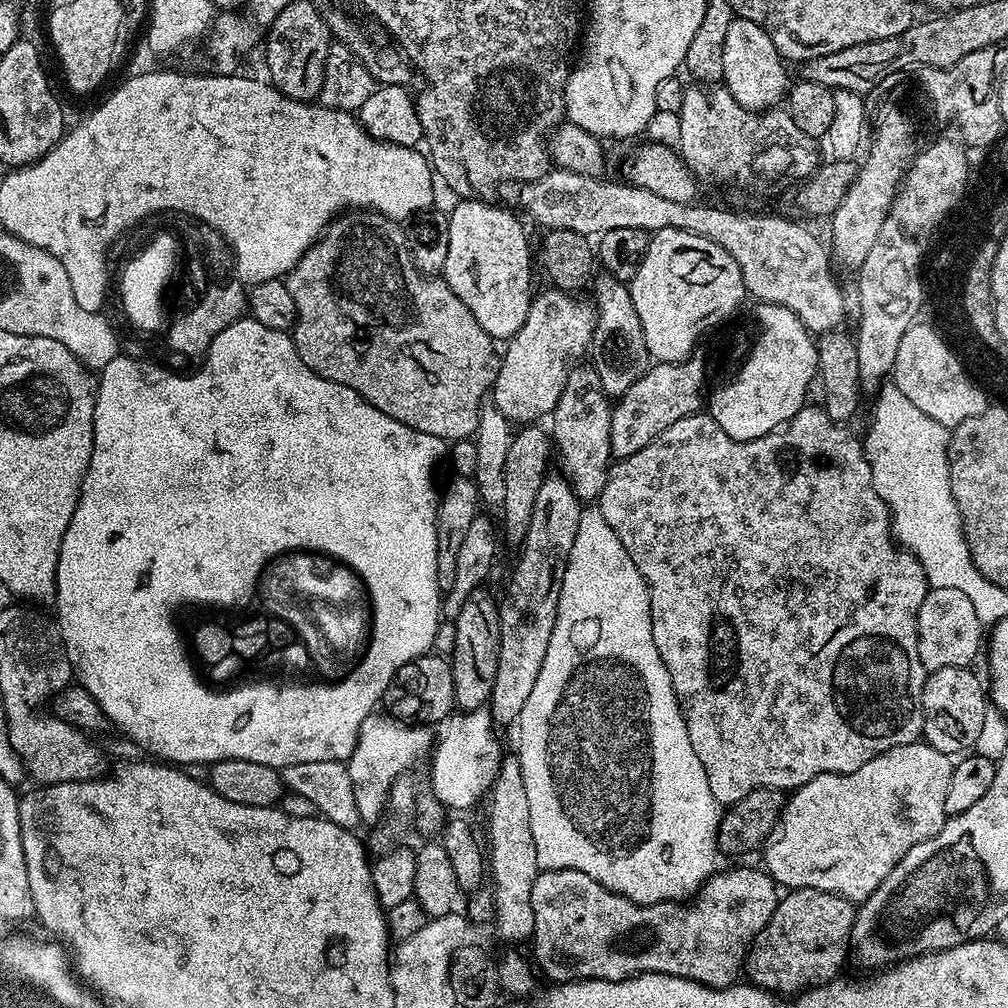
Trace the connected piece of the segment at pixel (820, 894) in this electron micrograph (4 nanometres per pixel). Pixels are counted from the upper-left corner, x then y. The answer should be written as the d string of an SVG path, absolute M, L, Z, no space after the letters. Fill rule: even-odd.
M793 888L779 897L770 922L754 938L752 947L748 949L746 976L757 988L765 988L767 992L791 998L799 993L807 992L818 984L829 984L841 975L840 967L850 956L852 947L852 931L856 921L856 908L846 898L838 894L830 894L813 888Z

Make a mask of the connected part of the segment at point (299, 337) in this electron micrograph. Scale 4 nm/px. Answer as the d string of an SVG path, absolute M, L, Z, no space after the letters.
M371 210L345 211L321 232L319 240L311 244L304 257L288 271L286 283L290 290L290 298L296 307L296 322L290 329L292 344L298 350L298 358L302 358L302 362L306 362L306 366L310 366L314 374L330 378L342 386L350 386L350 390L354 390L362 399L370 402L370 406L382 410L382 414L414 430L422 430L422 434L434 434L445 442L475 437L476 428L480 424L480 409L491 393L492 384L496 381L500 369L501 357L498 355L497 345L492 337L486 334L486 330L478 326L478 318L470 314L466 302L462 302L462 298L458 298L458 294L450 290L443 278L427 275L417 268L408 249L405 229L397 221Z

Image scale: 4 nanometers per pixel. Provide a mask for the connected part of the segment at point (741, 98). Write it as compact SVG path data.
M733 17L722 52L723 85L734 95L739 105L752 111L775 107L790 84L785 61L766 30L749 19Z

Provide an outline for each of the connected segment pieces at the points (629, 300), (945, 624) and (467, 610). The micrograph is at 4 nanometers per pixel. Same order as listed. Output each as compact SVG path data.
M598 276L595 277L596 296L594 295L596 329L590 345L590 360L598 378L602 378L602 390L610 398L619 398L648 371L650 357L646 350L646 338L642 334L638 310L634 310L634 298L628 293L628 284L619 280L617 276Z
M929 588L918 610L918 658L922 658L925 673L942 670L946 666L969 667L976 655L981 655L986 632L978 614L974 614L974 602L958 590Z
M477 590L466 598L462 610L458 612L454 621L456 624L455 647L451 654L455 707L465 712L473 712L475 708L485 707L492 699L494 690L494 674L498 674L498 650L500 649L500 605L497 597L491 596L485 590Z

